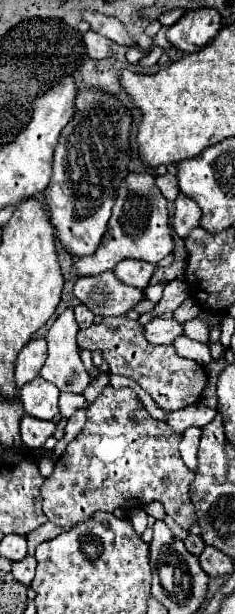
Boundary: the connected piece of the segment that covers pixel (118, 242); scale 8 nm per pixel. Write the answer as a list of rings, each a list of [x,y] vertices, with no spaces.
[[[130,173],[116,195],[116,203],[112,209],[112,217],[108,221],[108,231],[96,249],[94,255],[74,259],[74,269],[78,275],[100,275],[104,271],[112,271],[114,265],[122,259],[142,259],[148,263],[158,263],[166,255],[172,253],[174,241],[168,223],[168,201],[162,197],[158,187],[154,185],[152,173]]]

